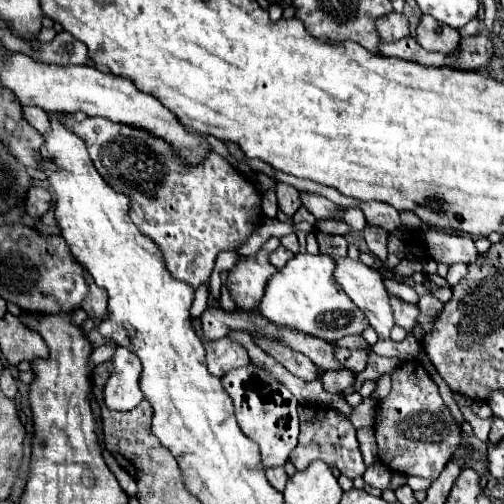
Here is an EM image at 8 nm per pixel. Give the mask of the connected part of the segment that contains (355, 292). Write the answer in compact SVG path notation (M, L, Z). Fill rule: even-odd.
M338 257L336 263L338 265L334 277L338 285L364 311L370 327L378 333L378 337L390 339L390 331L394 327L394 311L382 275L360 261L352 261L350 257Z

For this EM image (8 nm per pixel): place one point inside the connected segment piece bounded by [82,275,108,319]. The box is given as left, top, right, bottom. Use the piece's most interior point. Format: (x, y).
(95, 305)

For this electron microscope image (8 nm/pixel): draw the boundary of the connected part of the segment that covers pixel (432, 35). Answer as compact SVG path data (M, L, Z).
M428 15L420 19L420 25L416 29L416 43L422 45L426 51L452 53L458 47L458 41L460 41L460 33L456 29L438 23Z

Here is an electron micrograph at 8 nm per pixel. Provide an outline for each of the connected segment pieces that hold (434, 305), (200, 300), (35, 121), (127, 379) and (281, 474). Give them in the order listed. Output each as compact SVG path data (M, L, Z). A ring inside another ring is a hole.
M424 293L420 295L420 301L418 301L418 307L424 315L430 315L430 317L436 317L440 311L442 311L442 303L432 295L432 293Z
M201 285L196 289L194 301L190 308L190 314L193 318L200 317L204 310L207 308L209 286Z
M24 107L24 119L32 123L40 133L48 131L48 113L44 113L40 107Z
M114 347L112 365L114 365L114 371L108 377L108 383L104 389L106 407L116 411L134 409L144 399L138 387L140 359L136 359L136 355L132 355L132 351L124 347Z
M268 467L266 469L266 477L272 483L272 487L276 487L278 491L284 491L284 485L288 481L288 475L286 475L284 467Z

